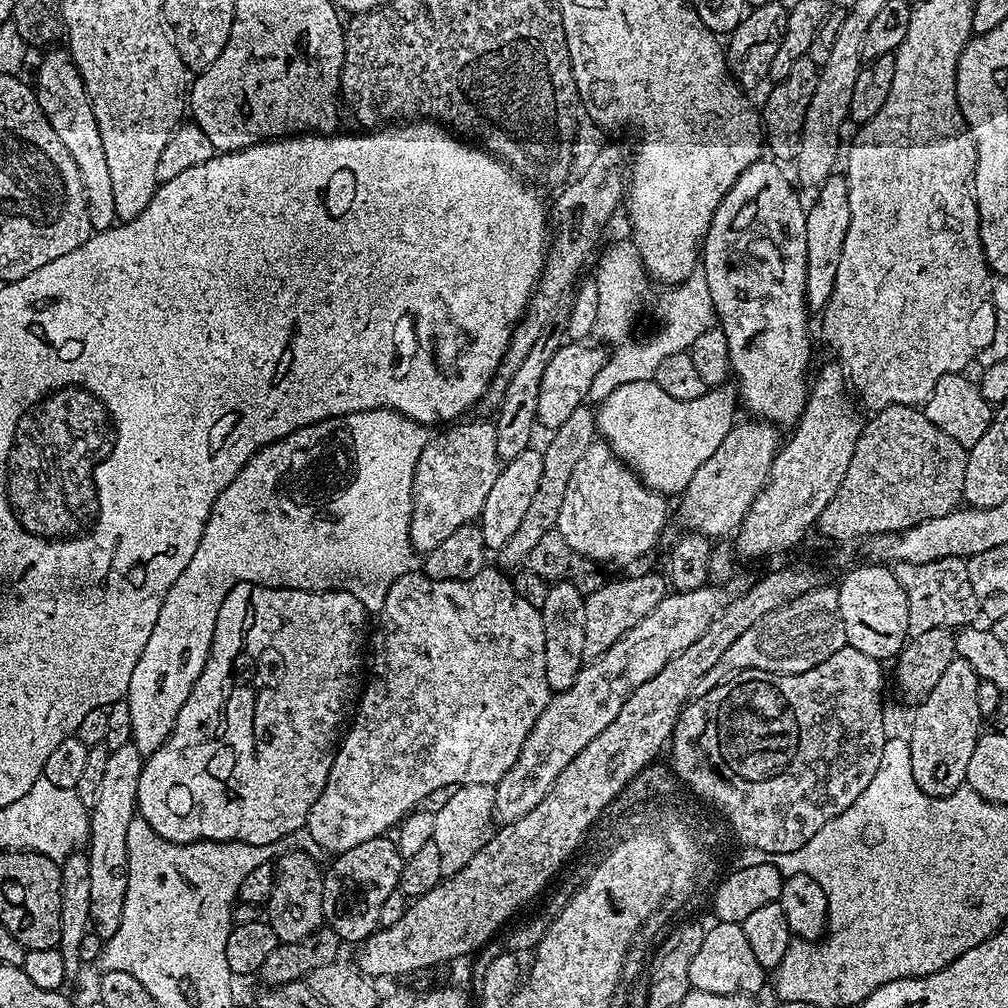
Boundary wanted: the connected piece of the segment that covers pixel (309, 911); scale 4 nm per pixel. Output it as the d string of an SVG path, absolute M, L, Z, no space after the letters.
M286 851L278 860L278 871L275 873L272 893L266 901L266 919L274 930L279 943L298 943L300 940L314 934L324 924L322 910L322 886L324 874L321 865L316 865L317 857L302 851Z

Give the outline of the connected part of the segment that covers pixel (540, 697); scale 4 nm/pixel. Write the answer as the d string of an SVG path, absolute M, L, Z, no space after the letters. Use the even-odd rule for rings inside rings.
M486 566L478 574L474 574L474 578L469 580L435 580L429 576L424 575L423 571L417 570L414 572L407 572L402 578L398 578L398 582L394 582L394 586L390 586L390 590L386 594L386 602L382 606L382 610L378 614L377 622L374 624L374 632L376 628L376 637L371 637L370 640L370 671L366 676L366 683L363 685L359 705L350 721L347 725L346 731L343 733L342 739L336 750L336 757L334 762L330 766L330 778L326 778L326 786L322 790L322 794L318 794L318 798L314 802L314 806L310 806L310 814L308 815L308 822L306 829L310 836L314 838L314 842L317 843L325 853L332 852L331 854L339 854L350 850L354 846L362 846L362 842L370 842L370 838L378 838L385 834L391 833L393 829L399 825L400 821L413 811L424 799L426 794L433 793L434 790L441 789L442 786L453 785L458 783L474 784L484 783L495 785L500 781L506 772L510 770L518 758L522 754L522 746L526 742L526 738L530 734L530 730L534 730L534 722L538 722L538 718L542 714L542 710L546 710L549 700L552 699L554 693L552 687L548 685L548 679L546 678L546 634L542 634L542 618L540 617L540 609L530 606L530 602L526 602L526 598L522 598L518 594L518 590L514 590L509 573L501 570L496 566Z

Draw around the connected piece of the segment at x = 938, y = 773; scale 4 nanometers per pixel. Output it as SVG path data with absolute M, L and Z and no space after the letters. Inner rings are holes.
M955 659L946 666L946 674L934 685L934 690L925 700L920 701L915 709L916 717L912 720L912 733L906 739L910 746L910 770L914 772L914 782L928 796L948 796L958 790L966 781L966 766L970 766L970 758L974 754L974 746L982 735L982 717L978 710L978 686L981 679L970 664L962 659Z

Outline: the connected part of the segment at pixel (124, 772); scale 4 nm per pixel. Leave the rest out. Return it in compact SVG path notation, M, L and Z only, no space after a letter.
M133 743L118 746L118 750L109 752L106 758L106 770L103 771L102 786L98 791L98 800L90 810L91 824L86 845L92 899L90 928L93 933L104 928L104 935L99 938L101 941L109 940L118 930L118 926L122 926L122 906L126 898L128 881L126 830L130 830L130 822L137 815L136 791L145 759L138 746Z

